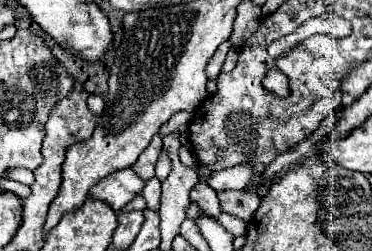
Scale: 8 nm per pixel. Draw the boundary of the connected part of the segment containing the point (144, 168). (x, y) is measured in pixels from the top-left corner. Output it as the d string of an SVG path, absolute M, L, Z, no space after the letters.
M155 134L149 146L139 156L132 169L144 181L155 176L155 165L162 148L162 140L159 134Z

